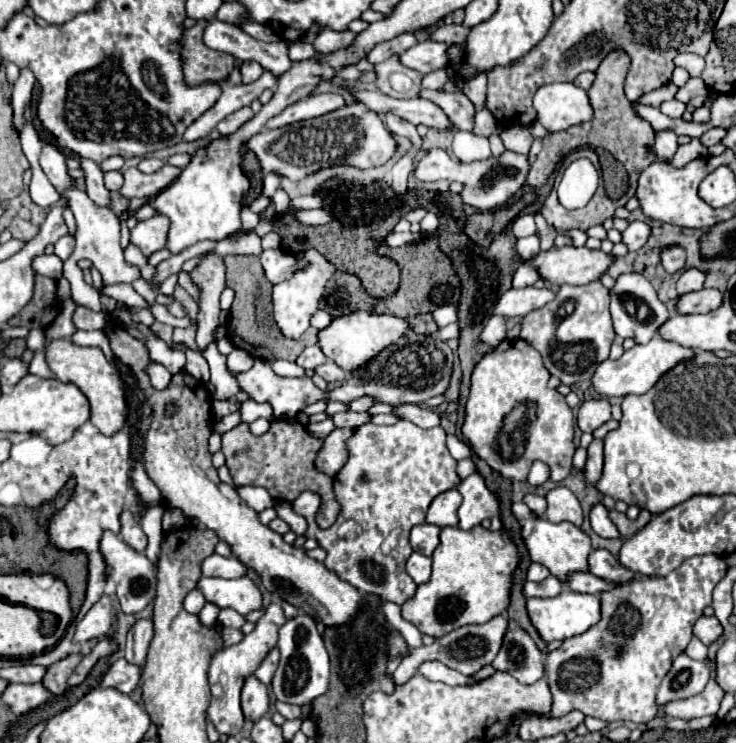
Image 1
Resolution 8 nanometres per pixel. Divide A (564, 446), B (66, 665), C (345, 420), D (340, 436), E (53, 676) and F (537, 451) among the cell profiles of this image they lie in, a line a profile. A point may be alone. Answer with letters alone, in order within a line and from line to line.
A F
B E
C
D

